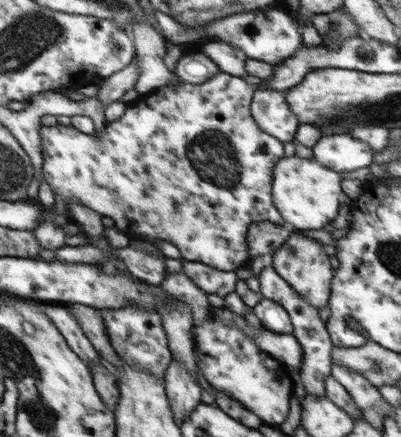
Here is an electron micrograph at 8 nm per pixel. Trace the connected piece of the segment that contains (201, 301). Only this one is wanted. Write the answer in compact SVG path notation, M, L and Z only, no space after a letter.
M182 271L174 274L168 273L159 286L192 308L193 327L206 322L210 307L208 294L200 289L188 275Z

